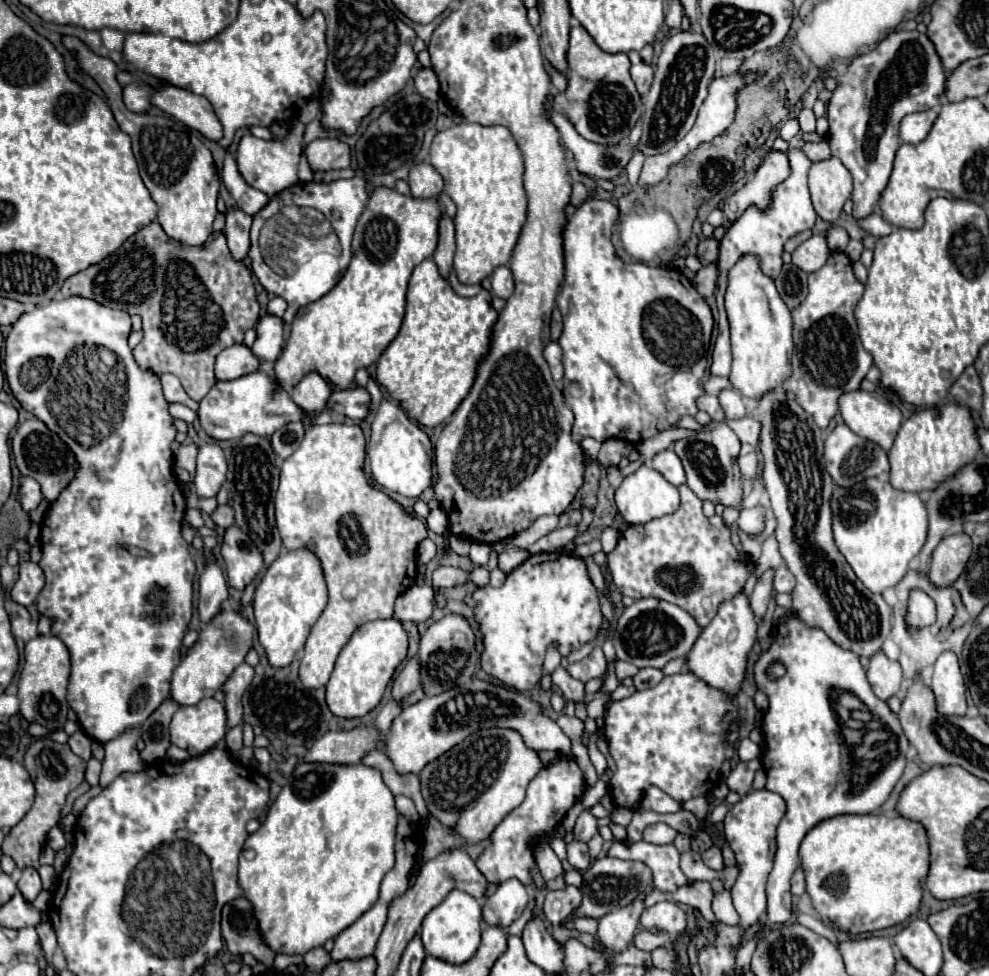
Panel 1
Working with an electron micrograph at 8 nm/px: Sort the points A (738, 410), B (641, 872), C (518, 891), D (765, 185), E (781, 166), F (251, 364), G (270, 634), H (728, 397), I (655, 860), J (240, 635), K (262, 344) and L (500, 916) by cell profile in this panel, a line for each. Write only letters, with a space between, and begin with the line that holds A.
A H
B
C L
D E
F
G
I
J
K

